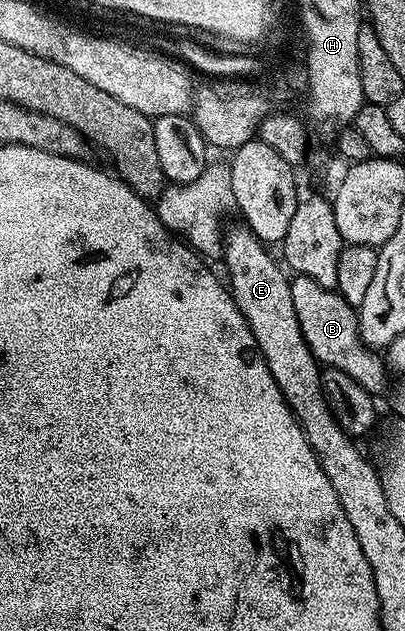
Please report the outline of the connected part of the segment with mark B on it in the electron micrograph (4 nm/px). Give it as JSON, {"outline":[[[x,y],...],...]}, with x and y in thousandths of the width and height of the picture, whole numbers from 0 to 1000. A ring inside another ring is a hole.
{"outline":[[[760,439],[716,441],[723,468],[723,493],[733,493],[733,512],[743,512],[743,531],[763,544],[763,556],[790,580],[852,588],[867,601],[881,601],[906,620],[936,626],[960,599],[948,567],[933,558],[899,548],[886,534],[886,499],[879,485],[864,483],[827,458],[805,458]]]}

